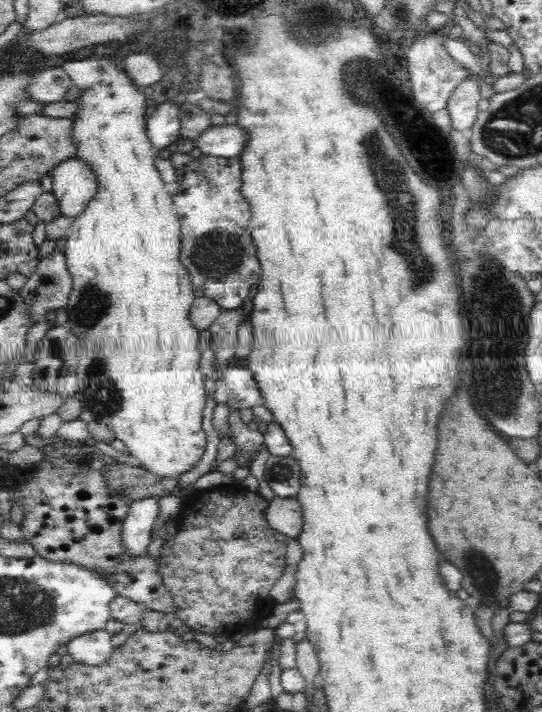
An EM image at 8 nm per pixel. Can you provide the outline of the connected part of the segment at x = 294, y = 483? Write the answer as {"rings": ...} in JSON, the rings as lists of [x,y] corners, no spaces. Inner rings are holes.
{"rings":[[[271,455],[265,466],[265,482],[276,497],[296,497],[301,487],[301,468],[294,457]]]}

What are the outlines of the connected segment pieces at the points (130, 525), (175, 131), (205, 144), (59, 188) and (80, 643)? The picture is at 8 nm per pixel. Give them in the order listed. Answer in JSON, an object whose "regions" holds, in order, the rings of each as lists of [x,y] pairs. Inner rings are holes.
{"regions":[[[[156,499],[140,500],[129,505],[128,514],[121,528],[121,544],[124,546],[125,556],[142,556],[150,544],[149,530],[156,514],[158,501]]],[[[173,98],[163,100],[146,120],[145,129],[152,146],[161,149],[172,144],[181,134],[180,104]]],[[[238,123],[211,126],[198,136],[194,146],[206,156],[240,158],[246,148],[247,134]]],[[[73,157],[58,164],[52,171],[53,190],[62,215],[74,218],[84,212],[98,192],[98,175],[84,160]]],[[[102,629],[77,636],[67,645],[67,654],[75,664],[98,666],[106,662],[114,650],[114,646],[111,644],[111,635],[106,629]]]]}

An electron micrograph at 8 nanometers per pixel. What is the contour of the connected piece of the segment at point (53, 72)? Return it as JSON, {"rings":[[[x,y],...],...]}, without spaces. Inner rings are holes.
{"rings":[[[50,67],[44,69],[30,80],[30,95],[32,100],[38,100],[46,104],[66,101],[70,88],[74,87],[64,69],[61,67]]]}

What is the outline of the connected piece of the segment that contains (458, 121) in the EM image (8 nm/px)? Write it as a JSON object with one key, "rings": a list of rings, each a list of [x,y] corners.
{"rings":[[[472,76],[452,92],[446,108],[450,117],[449,130],[466,135],[473,128],[479,113],[477,104],[481,99],[476,83],[477,76]]]}

